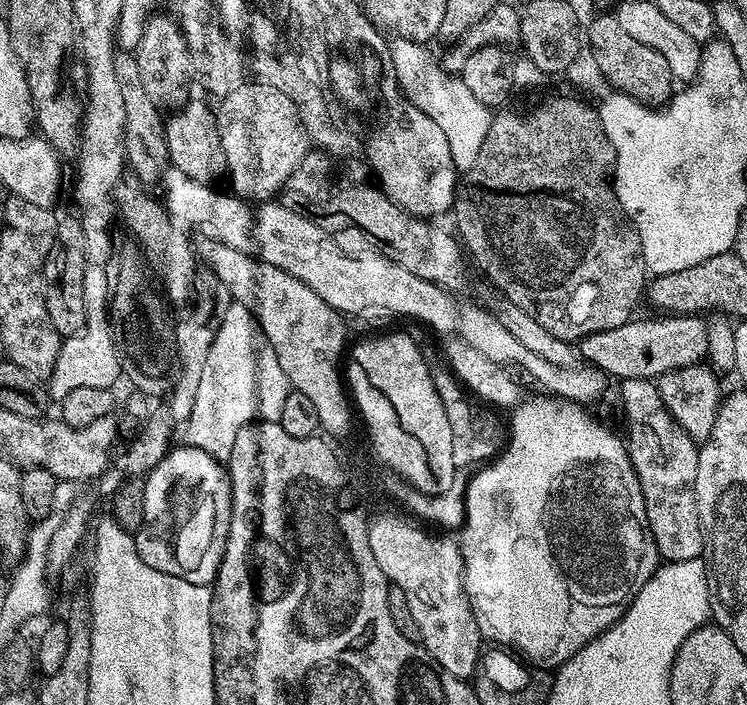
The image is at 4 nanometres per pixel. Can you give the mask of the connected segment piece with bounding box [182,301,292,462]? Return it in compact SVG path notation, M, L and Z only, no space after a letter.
M233 301L210 346L193 409L182 426L183 441L187 447L198 448L214 460L226 462L234 448L238 430L259 420L277 423L291 391L291 384L269 339L246 306Z

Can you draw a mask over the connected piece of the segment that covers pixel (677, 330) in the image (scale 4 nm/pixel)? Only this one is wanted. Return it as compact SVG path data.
M671 314L657 315L657 320L639 320L633 318L628 323L618 326L614 330L598 330L589 336L583 336L578 341L578 351L581 361L588 363L601 373L614 376L616 380L656 380L671 371L682 370L699 365L707 357L708 329L699 315L673 316Z

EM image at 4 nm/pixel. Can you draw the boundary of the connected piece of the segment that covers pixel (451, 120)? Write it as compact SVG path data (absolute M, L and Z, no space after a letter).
M393 35L388 40L388 49L394 62L394 74L401 93L409 104L434 118L434 122L438 122L438 127L446 134L446 142L450 142L450 155L454 157L457 173L468 172L474 158L478 158L478 150L482 150L482 142L486 142L493 113L485 104L478 102L474 94L470 94L466 82L459 75L451 76L436 61L431 47Z

